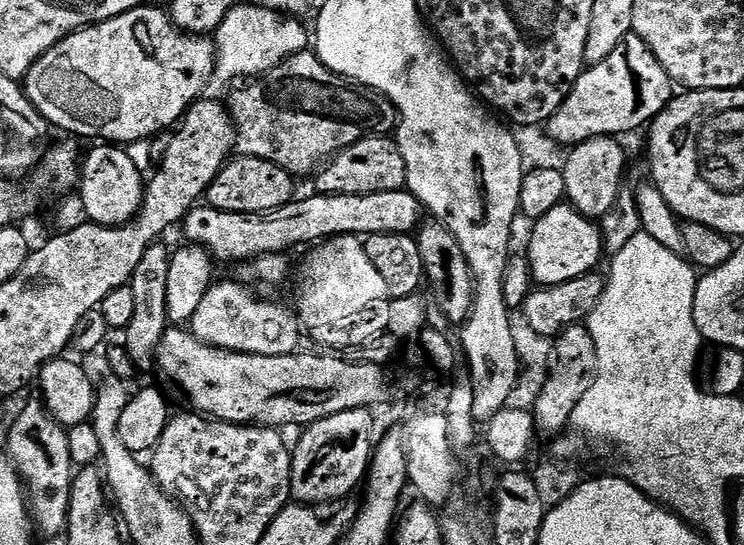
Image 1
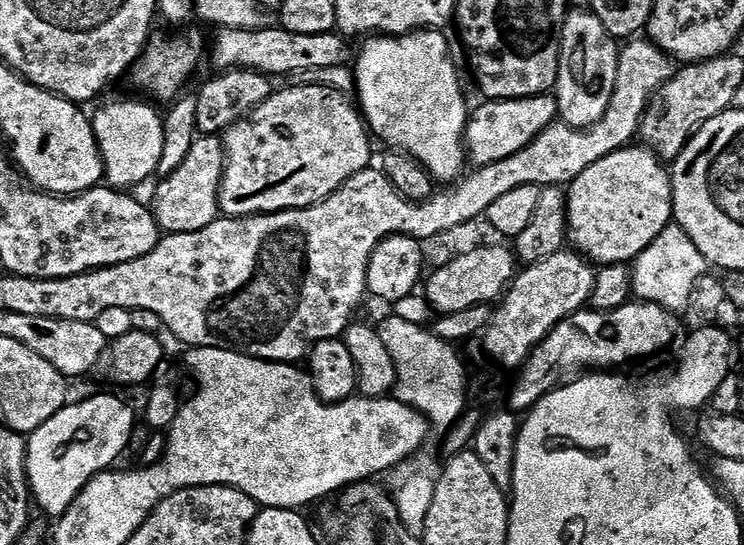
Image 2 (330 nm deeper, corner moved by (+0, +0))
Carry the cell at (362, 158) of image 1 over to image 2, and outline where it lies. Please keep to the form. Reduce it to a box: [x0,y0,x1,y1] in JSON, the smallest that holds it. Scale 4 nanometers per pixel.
[219,83,373,218]

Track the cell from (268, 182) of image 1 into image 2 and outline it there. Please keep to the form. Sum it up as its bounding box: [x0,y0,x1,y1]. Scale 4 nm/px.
[152,134,223,235]

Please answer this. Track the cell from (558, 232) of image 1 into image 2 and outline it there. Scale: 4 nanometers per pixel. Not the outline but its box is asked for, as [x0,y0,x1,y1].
[566,146,674,266]

